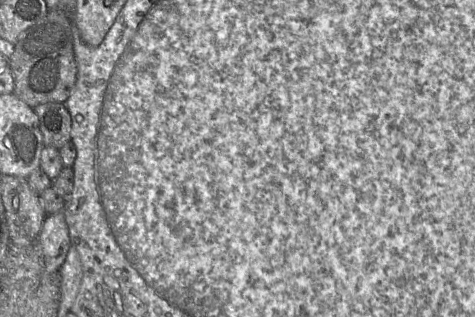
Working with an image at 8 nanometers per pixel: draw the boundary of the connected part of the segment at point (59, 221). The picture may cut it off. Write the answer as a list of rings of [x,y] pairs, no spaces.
[[[64,211],[46,215],[37,243],[46,269],[59,272],[71,247]]]

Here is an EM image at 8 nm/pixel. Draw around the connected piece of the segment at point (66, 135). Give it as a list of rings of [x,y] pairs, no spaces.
[[[45,103],[33,109],[39,119],[45,146],[53,146],[59,150],[71,141],[72,119],[64,103]]]

